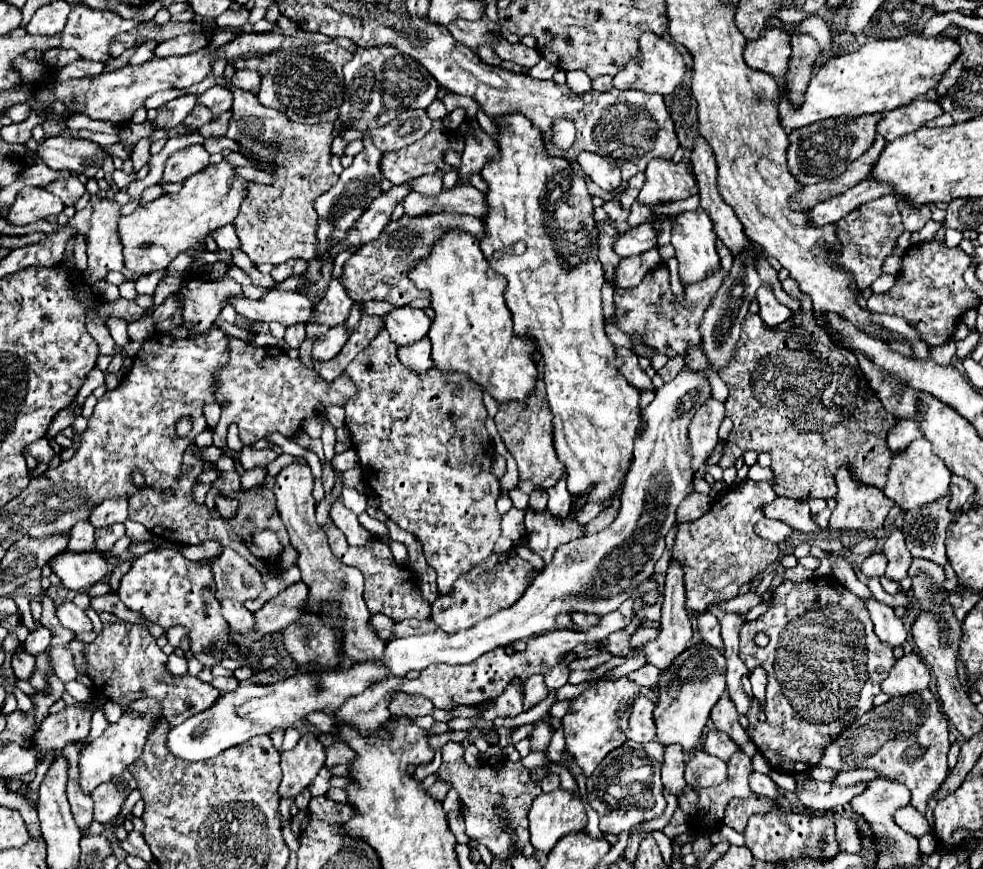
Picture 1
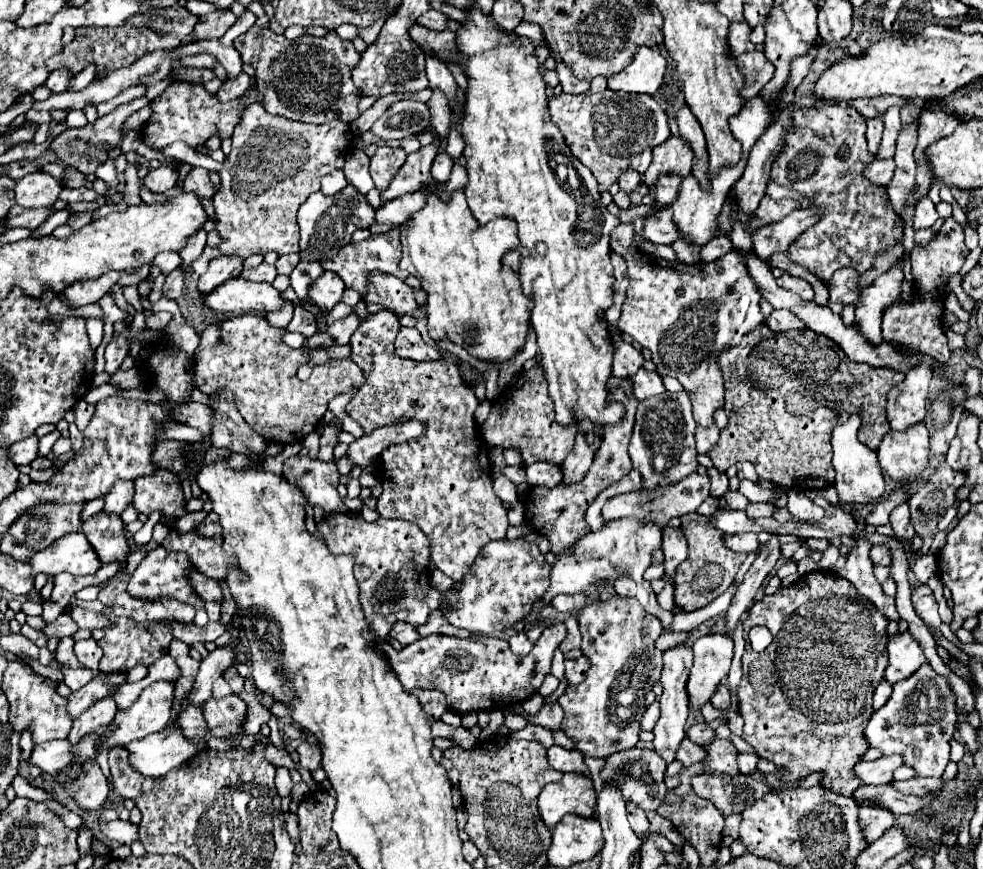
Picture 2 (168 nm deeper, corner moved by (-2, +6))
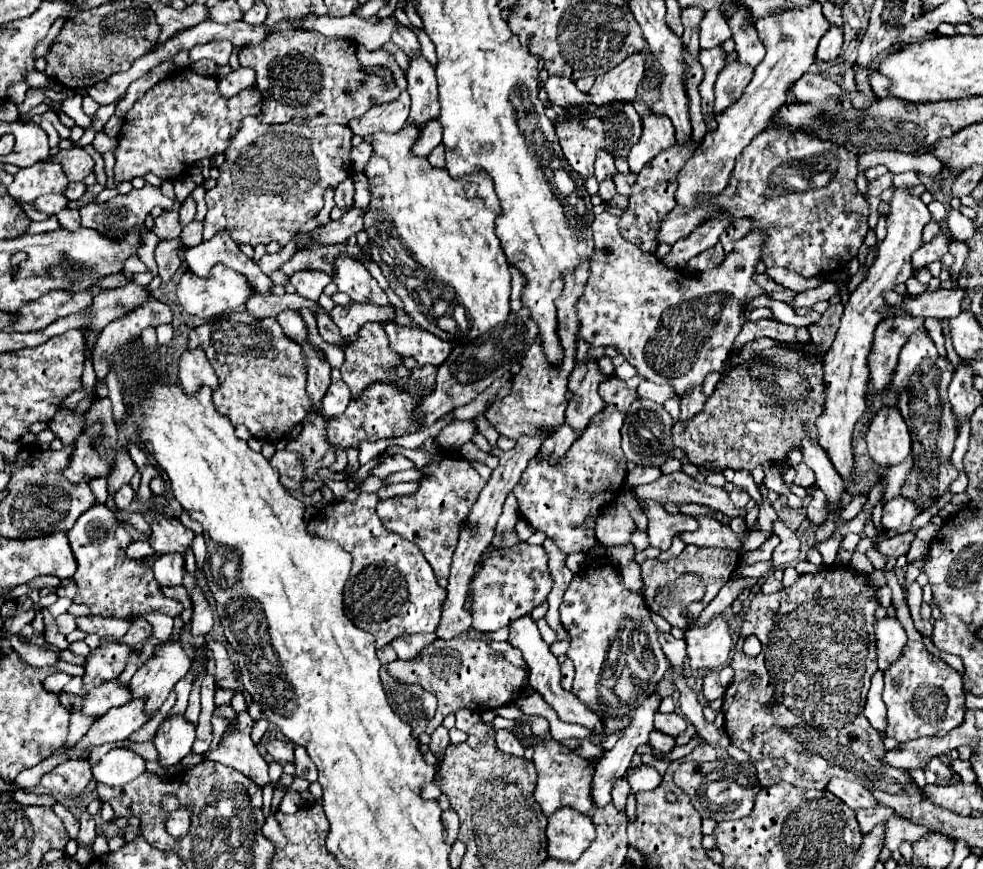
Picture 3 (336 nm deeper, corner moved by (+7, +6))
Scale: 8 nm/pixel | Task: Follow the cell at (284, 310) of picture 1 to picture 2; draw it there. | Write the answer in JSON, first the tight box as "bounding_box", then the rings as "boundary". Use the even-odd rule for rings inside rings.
{"bounding_box":[203,278,287,314],"boundary":[[[233,278],[221,284],[213,294],[207,294],[203,302],[217,312],[253,312],[267,314],[281,310],[287,302],[277,288],[269,282],[249,282]]]}

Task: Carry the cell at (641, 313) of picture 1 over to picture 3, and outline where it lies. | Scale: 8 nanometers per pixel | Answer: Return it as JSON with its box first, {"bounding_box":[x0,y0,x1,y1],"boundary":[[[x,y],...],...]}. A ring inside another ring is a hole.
{"bounding_box":[578,212,764,394],"boundary":[[[602,212],[594,218],[592,230],[592,274],[586,282],[586,292],[578,302],[582,340],[590,346],[614,346],[640,376],[656,384],[670,384],[676,394],[690,392],[696,384],[704,382],[706,374],[722,370],[732,342],[744,324],[740,318],[740,302],[764,294],[764,290],[752,280],[754,266],[760,262],[760,234],[746,234],[736,242],[732,254],[728,254],[718,268],[706,270],[698,278],[690,278],[682,270],[668,270],[654,254],[644,254],[630,242],[624,242],[618,230],[618,216]]]}

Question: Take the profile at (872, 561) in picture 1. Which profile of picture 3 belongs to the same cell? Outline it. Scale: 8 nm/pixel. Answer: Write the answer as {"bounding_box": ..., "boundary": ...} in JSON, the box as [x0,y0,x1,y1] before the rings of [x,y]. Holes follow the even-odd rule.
{"bounding_box":[878,530,916,558],"boundary":[[[914,530],[900,532],[900,534],[892,536],[892,538],[882,540],[882,542],[878,544],[878,552],[880,552],[882,556],[900,558],[900,556],[904,556],[904,554],[908,552],[908,548],[910,548],[910,544],[912,544],[914,538],[916,538],[916,532],[914,532]]]}

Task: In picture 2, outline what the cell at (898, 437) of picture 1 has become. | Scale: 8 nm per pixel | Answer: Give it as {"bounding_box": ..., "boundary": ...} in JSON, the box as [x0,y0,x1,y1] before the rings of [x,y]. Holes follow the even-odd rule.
{"bounding_box":[887,366,931,432],"boundary":[[[917,366],[909,370],[905,380],[889,392],[887,418],[891,430],[903,432],[913,424],[925,422],[931,378],[929,366]]]}

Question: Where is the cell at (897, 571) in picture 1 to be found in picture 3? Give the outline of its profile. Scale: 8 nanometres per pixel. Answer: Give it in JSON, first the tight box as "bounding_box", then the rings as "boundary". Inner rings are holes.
{"bounding_box":[882,496,920,530],"boundary":[[[896,496],[886,502],[884,514],[882,514],[882,524],[888,530],[898,530],[900,526],[910,524],[918,512],[920,510],[916,510],[916,504],[912,500],[908,500],[904,496]]]}

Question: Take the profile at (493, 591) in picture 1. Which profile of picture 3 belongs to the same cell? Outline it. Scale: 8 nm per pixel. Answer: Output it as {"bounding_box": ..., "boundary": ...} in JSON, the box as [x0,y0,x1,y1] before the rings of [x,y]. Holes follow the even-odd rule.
{"bounding_box":[472,542,552,632],"boundary":[[[522,542],[512,548],[496,548],[490,558],[484,558],[480,572],[472,578],[472,628],[478,632],[494,632],[508,626],[516,618],[532,612],[544,602],[552,590],[552,576],[548,570],[548,554],[542,546]]]}

